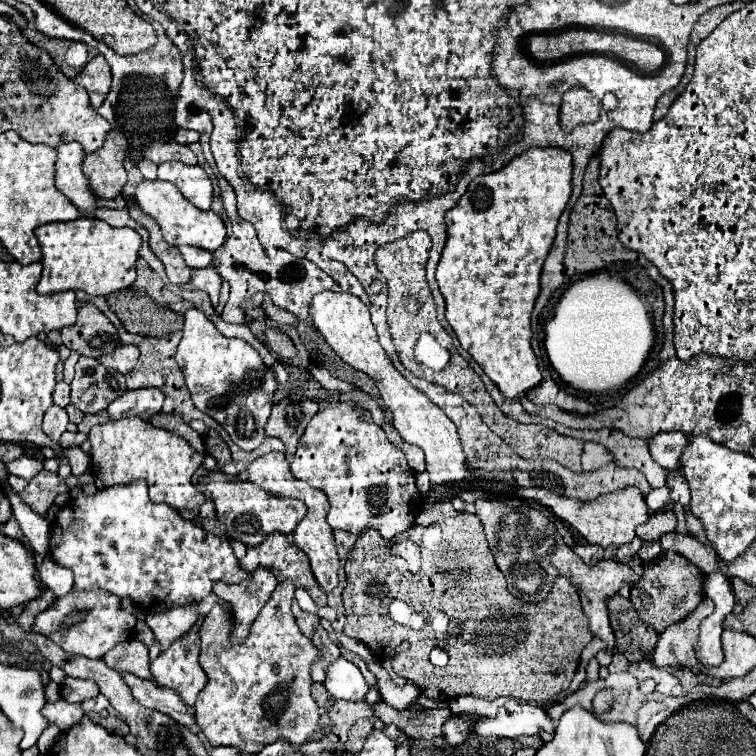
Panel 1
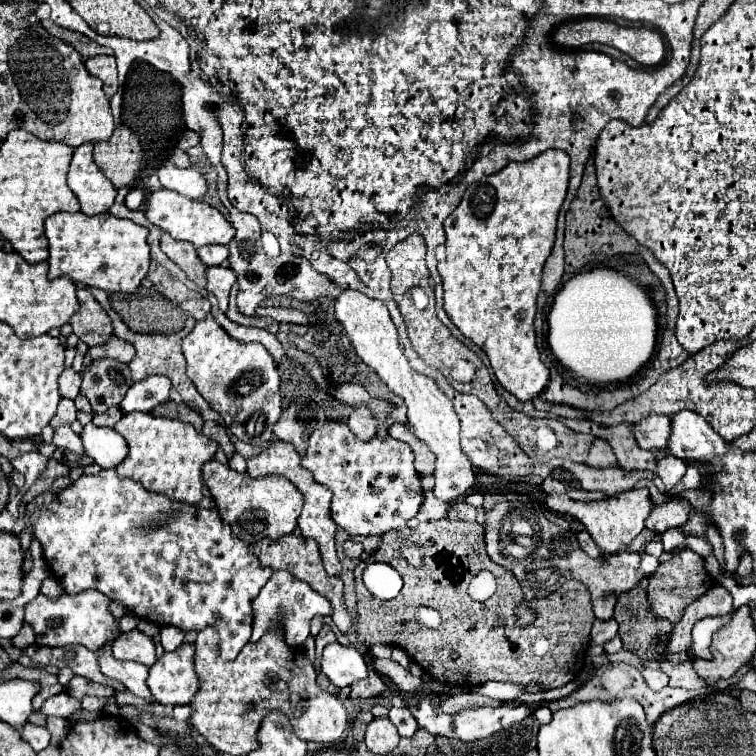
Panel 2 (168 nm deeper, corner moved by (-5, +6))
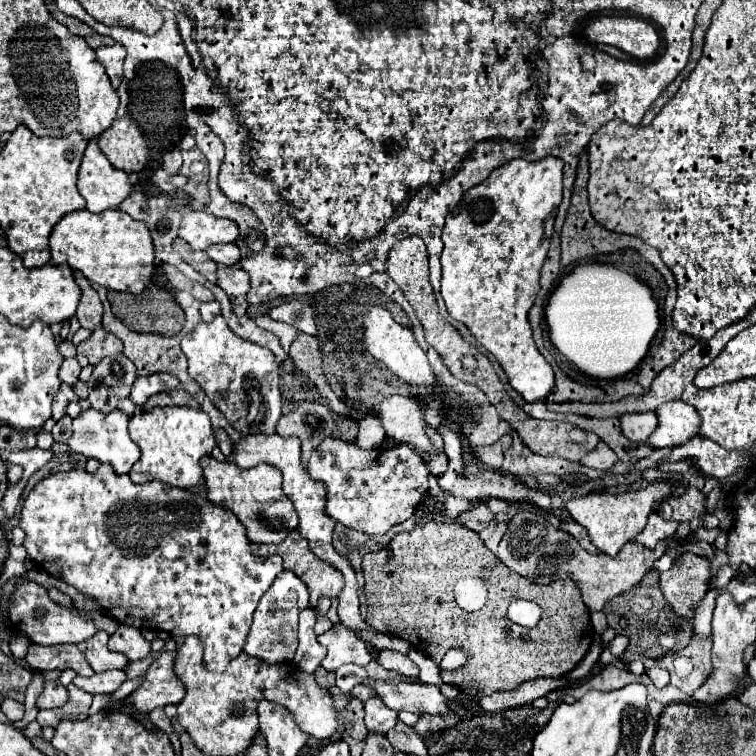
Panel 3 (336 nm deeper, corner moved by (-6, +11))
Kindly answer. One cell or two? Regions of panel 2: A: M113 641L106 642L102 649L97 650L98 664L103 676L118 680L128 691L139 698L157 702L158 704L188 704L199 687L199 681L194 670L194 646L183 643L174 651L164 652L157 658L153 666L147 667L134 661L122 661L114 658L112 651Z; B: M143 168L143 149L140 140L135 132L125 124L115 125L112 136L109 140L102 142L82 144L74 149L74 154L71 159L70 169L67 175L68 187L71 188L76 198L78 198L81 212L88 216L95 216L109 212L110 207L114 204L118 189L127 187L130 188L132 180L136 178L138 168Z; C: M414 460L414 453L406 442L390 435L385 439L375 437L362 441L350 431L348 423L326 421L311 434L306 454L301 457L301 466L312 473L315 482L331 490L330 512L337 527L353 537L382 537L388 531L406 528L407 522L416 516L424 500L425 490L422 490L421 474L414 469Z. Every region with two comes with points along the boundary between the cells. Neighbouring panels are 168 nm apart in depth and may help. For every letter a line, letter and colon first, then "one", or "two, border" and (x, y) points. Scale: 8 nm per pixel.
A: two, border (149, 667), (146, 685), (154, 701)
B: two, border (93, 145), (93, 161), (103, 175), (117, 189)
C: one

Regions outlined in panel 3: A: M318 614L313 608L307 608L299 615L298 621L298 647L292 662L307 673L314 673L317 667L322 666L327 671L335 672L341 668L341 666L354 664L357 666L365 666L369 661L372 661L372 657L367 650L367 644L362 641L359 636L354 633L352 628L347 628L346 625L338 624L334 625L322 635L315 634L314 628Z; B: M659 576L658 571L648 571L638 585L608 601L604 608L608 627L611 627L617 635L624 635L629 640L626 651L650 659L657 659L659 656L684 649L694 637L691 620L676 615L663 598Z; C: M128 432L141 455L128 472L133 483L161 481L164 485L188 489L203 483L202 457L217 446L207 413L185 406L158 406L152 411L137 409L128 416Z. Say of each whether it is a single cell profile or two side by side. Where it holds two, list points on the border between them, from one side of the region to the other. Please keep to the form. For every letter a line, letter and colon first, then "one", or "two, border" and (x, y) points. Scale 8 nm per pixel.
A: two, border (318, 635), (318, 642), (325, 650), (325, 655), (320, 661), (320, 665)
B: one
C: one

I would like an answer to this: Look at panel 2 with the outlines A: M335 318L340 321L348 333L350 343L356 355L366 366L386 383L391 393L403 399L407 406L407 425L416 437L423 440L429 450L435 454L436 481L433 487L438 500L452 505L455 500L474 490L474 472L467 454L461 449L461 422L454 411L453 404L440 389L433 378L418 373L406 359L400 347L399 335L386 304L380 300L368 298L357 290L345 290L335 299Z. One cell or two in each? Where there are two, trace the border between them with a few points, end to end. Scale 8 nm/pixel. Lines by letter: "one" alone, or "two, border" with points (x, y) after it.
A: one

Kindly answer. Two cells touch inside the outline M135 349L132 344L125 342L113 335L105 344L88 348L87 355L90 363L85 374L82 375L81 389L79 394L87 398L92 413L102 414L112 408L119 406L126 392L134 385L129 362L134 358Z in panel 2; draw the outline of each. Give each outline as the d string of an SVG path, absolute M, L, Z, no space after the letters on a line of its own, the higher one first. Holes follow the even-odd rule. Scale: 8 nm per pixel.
M113 335L105 344L88 348L87 355L90 361L101 360L102 358L116 359L124 364L129 364L134 358L135 349L132 344L125 342Z
M102 358L90 361L88 369L82 375L79 394L87 398L92 413L102 414L113 406L119 406L133 385L128 364L116 359Z

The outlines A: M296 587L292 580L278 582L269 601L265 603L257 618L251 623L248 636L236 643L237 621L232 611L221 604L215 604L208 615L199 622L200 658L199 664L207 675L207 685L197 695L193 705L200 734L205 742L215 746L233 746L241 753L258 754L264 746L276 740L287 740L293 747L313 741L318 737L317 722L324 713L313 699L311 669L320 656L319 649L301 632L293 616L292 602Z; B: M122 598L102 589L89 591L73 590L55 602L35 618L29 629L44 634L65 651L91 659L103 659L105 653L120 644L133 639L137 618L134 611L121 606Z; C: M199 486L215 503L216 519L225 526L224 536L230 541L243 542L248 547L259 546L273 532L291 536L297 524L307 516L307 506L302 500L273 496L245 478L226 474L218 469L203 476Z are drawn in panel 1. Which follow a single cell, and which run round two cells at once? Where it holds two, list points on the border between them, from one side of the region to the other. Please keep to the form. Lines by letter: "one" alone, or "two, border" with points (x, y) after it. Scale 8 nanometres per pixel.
A: one
B: one
C: one

